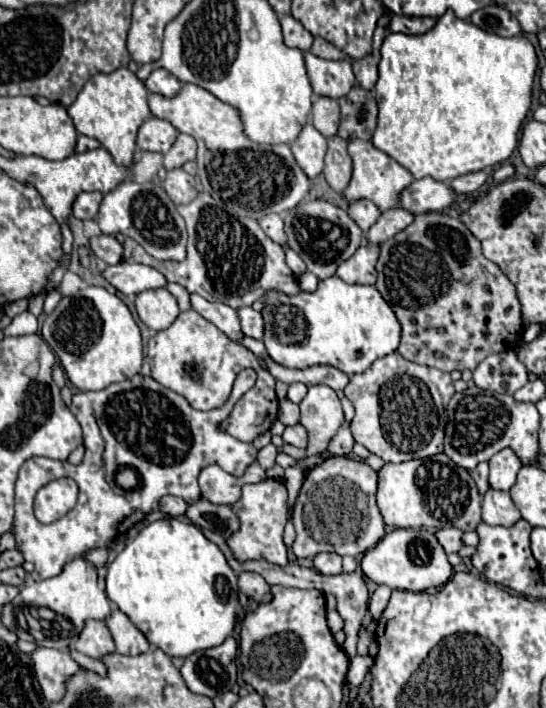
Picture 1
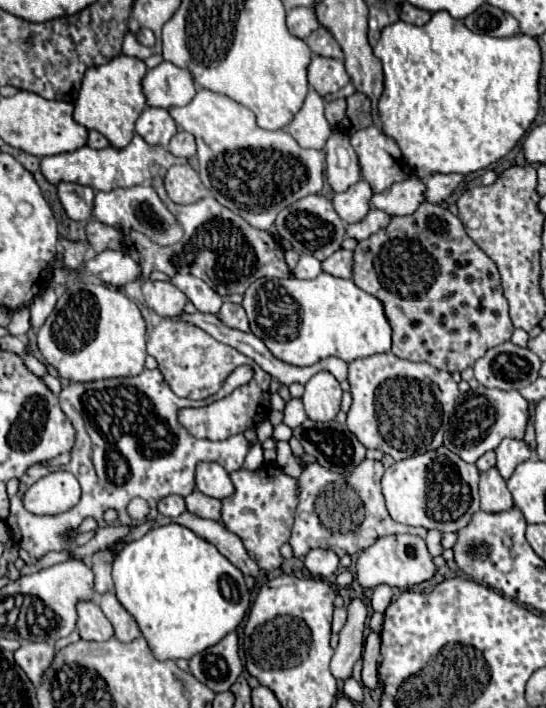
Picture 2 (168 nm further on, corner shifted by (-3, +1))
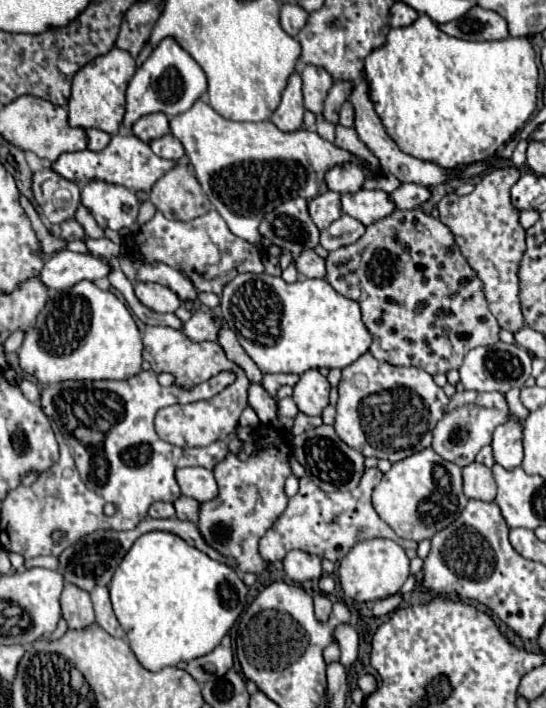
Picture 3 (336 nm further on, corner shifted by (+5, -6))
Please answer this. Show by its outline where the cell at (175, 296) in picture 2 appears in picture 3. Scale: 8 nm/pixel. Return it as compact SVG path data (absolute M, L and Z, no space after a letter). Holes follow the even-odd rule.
M137 283L135 295L145 307L157 313L175 313L181 305L179 297L159 283Z

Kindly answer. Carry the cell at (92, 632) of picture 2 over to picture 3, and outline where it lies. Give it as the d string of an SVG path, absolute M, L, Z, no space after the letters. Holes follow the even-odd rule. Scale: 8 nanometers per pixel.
M67 585L63 589L61 609L69 629L87 629L91 627L91 623L95 623L95 613L93 613L89 593L75 585Z

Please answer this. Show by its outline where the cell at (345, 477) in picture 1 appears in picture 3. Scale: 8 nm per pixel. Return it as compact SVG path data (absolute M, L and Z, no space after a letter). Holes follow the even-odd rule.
M365 469L359 485L353 491L335 491L335 493L325 493L321 491L311 479L305 475L299 479L299 491L295 497L289 499L287 509L283 515L277 519L273 529L267 531L267 535L259 543L261 557L269 563L277 559L285 559L285 555L293 549L307 551L311 555L319 555L321 559L329 559L333 563L341 561L347 551L365 539L375 539L375 537L385 537L397 541L405 549L417 549L415 541L403 541L395 531L379 519L371 505L371 493L373 487L381 481L383 473L375 469Z

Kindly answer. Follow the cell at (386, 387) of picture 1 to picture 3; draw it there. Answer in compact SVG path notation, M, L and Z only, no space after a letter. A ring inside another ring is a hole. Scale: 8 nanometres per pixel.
M365 353L343 369L333 427L341 441L361 451L365 457L397 463L431 447L433 429L443 417L447 403L449 397L423 369L395 367L377 361L371 353Z

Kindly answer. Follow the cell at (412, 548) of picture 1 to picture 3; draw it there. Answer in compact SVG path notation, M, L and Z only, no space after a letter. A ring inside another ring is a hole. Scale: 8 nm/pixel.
M369 539L369 541L357 543L339 563L341 589L347 597L359 603L377 601L377 599L395 595L403 587L409 575L411 575L409 557L405 555L405 549L391 539Z

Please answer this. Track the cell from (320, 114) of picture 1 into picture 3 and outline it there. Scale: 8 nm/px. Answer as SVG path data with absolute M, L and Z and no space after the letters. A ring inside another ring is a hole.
M335 81L327 99L325 99L325 109L323 109L323 119L327 119L329 123L337 125L339 121L339 109L341 105L347 101L349 91L351 91L353 83L351 81Z

